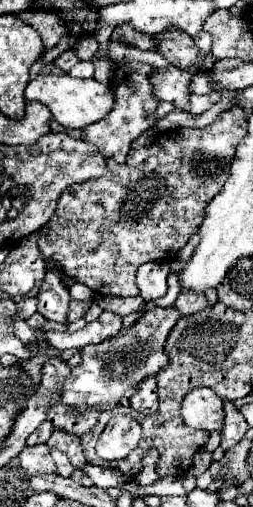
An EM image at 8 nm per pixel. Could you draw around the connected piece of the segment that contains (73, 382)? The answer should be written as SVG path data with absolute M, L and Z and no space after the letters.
M154 307L132 327L122 329L108 341L84 347L80 351L82 365L78 365L62 385L62 403L72 405L78 411L86 407L98 407L106 411L116 407L122 397L130 397L134 387L138 387L146 375L156 375L168 363L168 357L164 355L164 343L178 319L180 313L174 307Z

